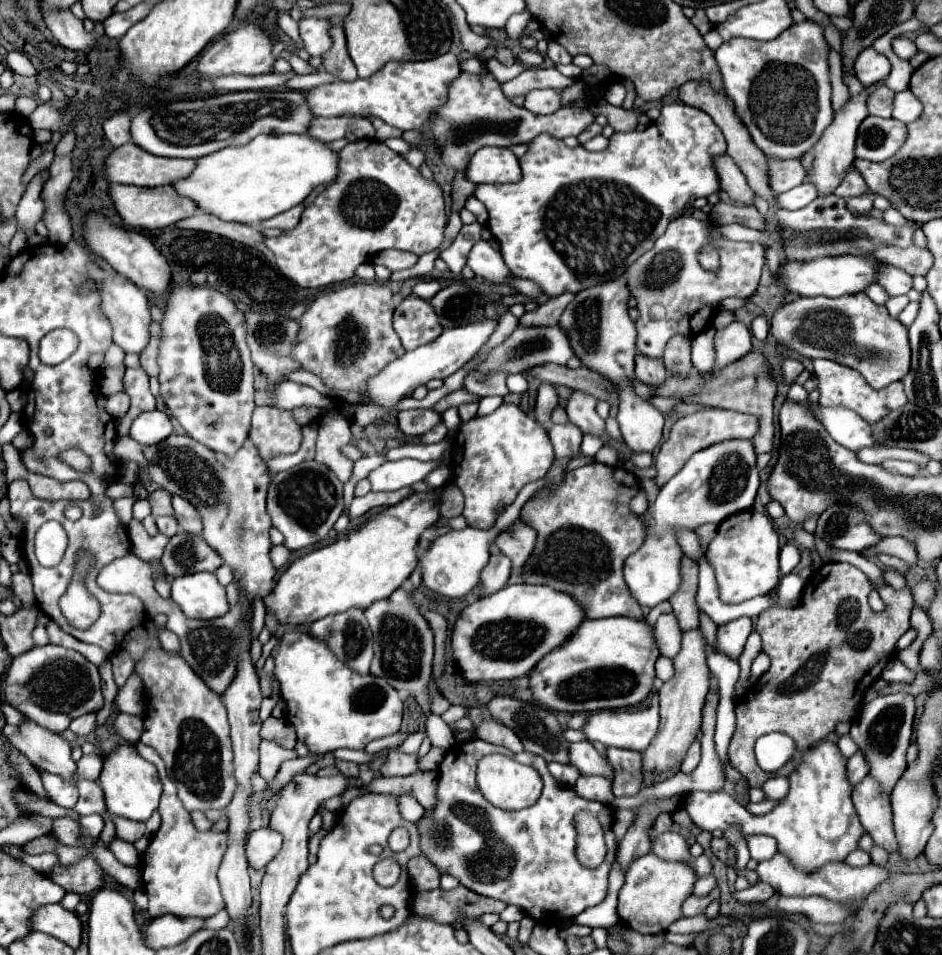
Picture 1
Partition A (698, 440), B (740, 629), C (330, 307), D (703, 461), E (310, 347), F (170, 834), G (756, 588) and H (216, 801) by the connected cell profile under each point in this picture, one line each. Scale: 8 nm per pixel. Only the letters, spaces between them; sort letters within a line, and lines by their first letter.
A
B
C E
D
F
G
H

